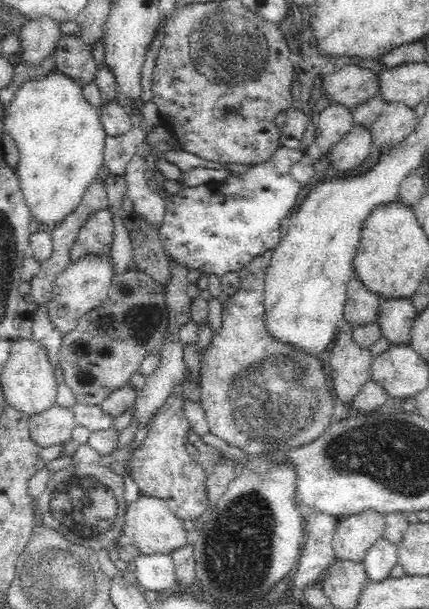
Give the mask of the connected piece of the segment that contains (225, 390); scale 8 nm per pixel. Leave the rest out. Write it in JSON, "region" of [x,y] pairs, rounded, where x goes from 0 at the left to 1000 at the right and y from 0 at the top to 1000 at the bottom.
{"region":[[[636,411],[618,412],[613,417],[599,419],[592,425],[585,425],[583,432],[576,432],[552,445],[562,461],[559,475],[555,475],[550,483],[541,484],[541,488],[531,491],[531,496],[517,502],[517,537],[510,545],[497,550],[480,571],[464,580],[466,588],[462,588],[466,644],[459,660],[476,673],[487,711],[515,721],[524,729],[531,729],[531,732],[555,734],[555,737],[571,747],[578,747],[580,752],[615,747],[615,744],[669,742],[681,736],[709,732],[711,729],[744,721],[765,701],[769,701],[779,681],[779,645],[774,645],[774,635],[765,632],[765,619],[760,619],[760,609],[755,609],[755,599],[744,583],[713,578],[709,571],[699,571],[699,568],[690,568],[690,565],[676,565],[643,557],[643,553],[629,548],[625,539],[620,539],[620,502],[615,502],[618,455],[625,437],[632,432],[634,419]]]}

